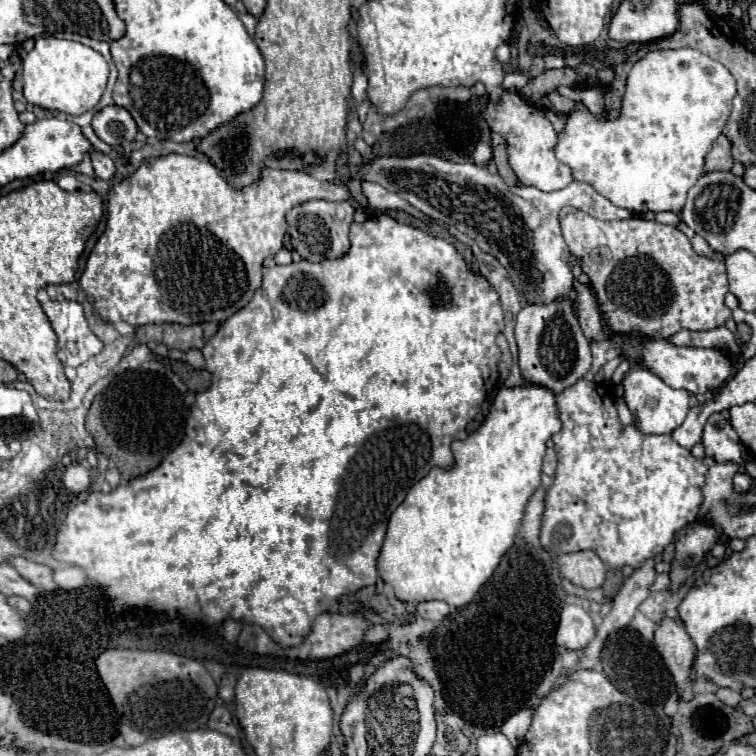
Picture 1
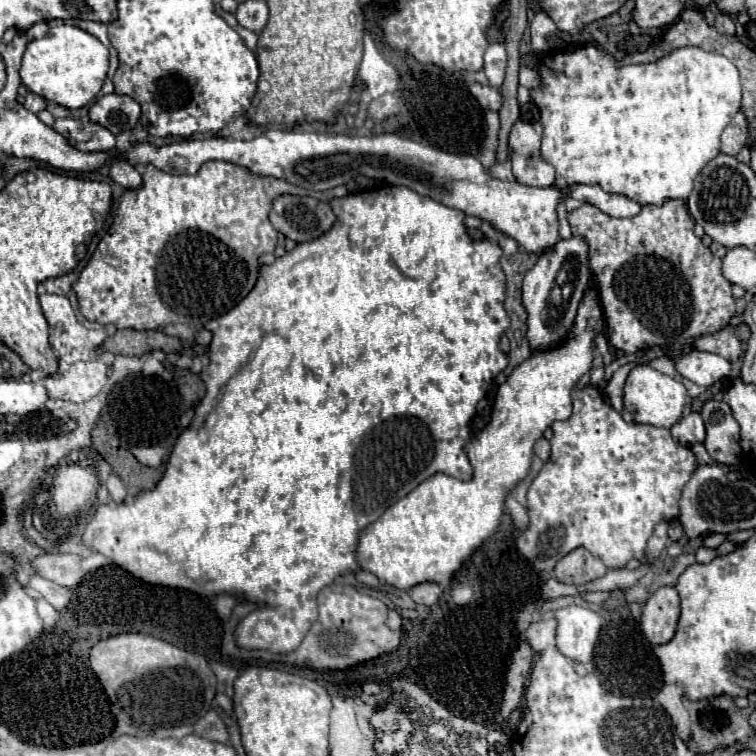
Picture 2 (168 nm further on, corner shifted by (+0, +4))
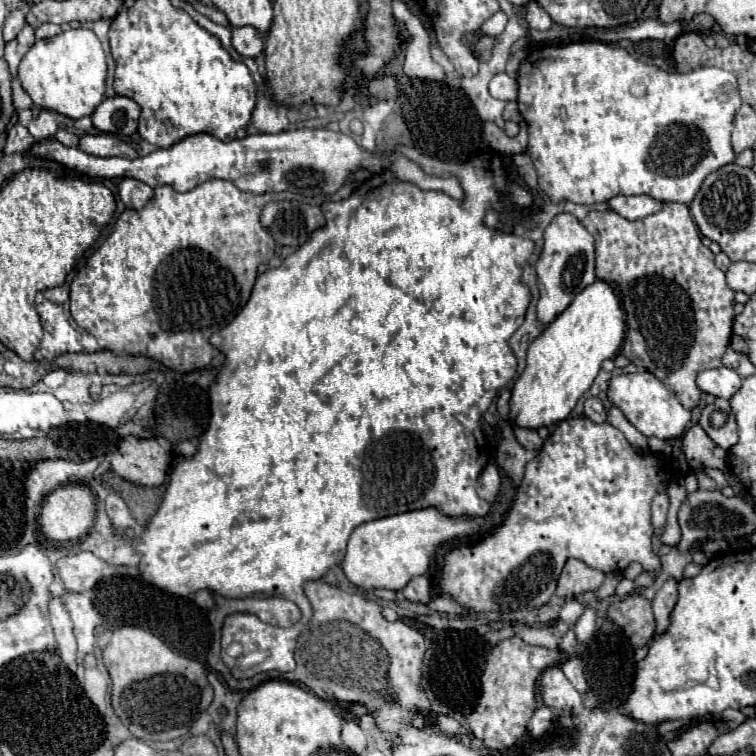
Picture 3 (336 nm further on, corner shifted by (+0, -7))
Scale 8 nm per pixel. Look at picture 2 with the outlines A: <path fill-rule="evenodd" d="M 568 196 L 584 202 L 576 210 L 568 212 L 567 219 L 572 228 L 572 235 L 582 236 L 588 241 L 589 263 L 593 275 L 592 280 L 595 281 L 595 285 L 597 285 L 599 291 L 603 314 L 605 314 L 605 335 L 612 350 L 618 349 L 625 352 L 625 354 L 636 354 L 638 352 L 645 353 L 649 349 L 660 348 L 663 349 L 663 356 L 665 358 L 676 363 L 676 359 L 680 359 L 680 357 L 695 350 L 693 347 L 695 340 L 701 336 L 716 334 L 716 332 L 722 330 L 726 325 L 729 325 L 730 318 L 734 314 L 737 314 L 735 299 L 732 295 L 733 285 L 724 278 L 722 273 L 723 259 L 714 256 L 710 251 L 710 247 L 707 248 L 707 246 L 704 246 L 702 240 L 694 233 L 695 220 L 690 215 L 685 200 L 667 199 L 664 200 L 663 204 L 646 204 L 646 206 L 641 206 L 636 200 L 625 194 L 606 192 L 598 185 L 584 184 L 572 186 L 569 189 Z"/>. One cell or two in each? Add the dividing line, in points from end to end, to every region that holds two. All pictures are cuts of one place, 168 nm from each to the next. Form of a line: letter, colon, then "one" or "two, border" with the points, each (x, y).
A: two, border (584, 203), (592, 203), (609, 215), (618, 217), (631, 217), (638, 213), (642, 206)

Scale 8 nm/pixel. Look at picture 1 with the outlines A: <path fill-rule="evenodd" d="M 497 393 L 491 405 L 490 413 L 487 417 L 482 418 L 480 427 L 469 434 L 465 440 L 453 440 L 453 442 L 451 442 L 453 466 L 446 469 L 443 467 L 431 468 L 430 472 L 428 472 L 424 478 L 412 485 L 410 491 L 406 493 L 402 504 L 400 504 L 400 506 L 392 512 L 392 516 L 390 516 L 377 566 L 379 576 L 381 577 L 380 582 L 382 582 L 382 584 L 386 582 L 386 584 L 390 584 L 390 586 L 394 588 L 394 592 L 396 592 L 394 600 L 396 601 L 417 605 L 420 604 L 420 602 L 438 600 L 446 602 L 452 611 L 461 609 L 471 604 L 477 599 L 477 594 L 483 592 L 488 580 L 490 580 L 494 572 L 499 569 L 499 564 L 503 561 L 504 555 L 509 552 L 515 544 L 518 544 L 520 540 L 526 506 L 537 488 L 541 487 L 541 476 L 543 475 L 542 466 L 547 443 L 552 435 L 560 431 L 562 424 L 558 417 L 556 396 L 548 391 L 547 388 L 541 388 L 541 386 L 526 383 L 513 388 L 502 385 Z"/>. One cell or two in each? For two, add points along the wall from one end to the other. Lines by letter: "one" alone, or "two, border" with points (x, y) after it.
A: one

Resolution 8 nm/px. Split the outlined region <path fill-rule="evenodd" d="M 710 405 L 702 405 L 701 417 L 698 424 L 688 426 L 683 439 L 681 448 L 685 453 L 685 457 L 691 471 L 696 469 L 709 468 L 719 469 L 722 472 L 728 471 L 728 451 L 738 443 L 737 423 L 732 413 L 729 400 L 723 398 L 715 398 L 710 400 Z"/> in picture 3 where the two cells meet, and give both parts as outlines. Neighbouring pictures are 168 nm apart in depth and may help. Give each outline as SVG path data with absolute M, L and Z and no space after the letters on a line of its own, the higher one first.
M715 398L710 405L702 405L700 427L714 441L717 447L729 451L738 443L737 423L732 413L729 400Z
M700 424L688 426L683 433L681 448L691 471L709 468L728 471L728 452L717 445L706 435Z

